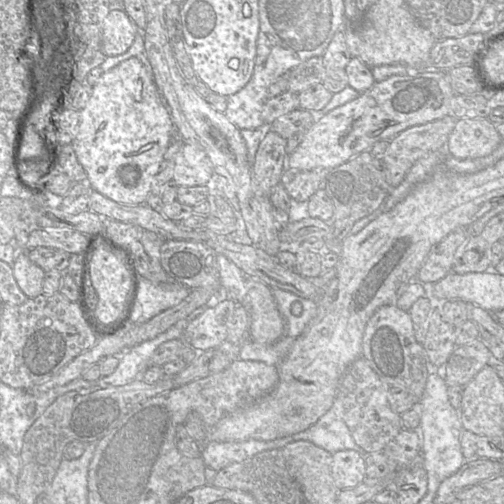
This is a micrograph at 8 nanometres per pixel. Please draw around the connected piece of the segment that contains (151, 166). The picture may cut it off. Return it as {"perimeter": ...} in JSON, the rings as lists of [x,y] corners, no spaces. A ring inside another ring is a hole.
{"perimeter":[[[144,57],[129,58],[112,69],[104,72],[97,79],[91,88],[91,95],[86,105],[79,111],[79,124],[77,134],[71,145],[75,152],[79,164],[83,167],[86,173],[86,183],[90,189],[93,189],[101,195],[128,206],[137,206],[145,204],[149,194],[153,177],[157,174],[163,155],[165,154],[173,136],[173,123],[168,115],[167,110],[161,103],[157,94],[156,86],[152,79],[151,69]]]}

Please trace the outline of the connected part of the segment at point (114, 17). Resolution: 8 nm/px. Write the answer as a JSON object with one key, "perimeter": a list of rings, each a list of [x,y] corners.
{"perimeter":[[[111,9],[102,26],[101,49],[106,57],[125,53],[132,45],[136,32],[141,31],[123,9]]]}

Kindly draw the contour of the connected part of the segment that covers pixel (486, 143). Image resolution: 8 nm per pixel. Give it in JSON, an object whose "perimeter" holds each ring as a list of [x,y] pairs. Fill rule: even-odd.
{"perimeter":[[[461,118],[448,137],[447,148],[458,159],[481,158],[491,154],[501,142],[496,125],[488,118]]]}

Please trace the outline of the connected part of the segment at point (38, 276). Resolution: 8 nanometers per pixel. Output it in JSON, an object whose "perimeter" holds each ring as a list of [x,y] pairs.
{"perimeter":[[[18,251],[12,264],[15,281],[30,299],[42,293],[42,282],[45,272],[28,258],[29,251]]]}

